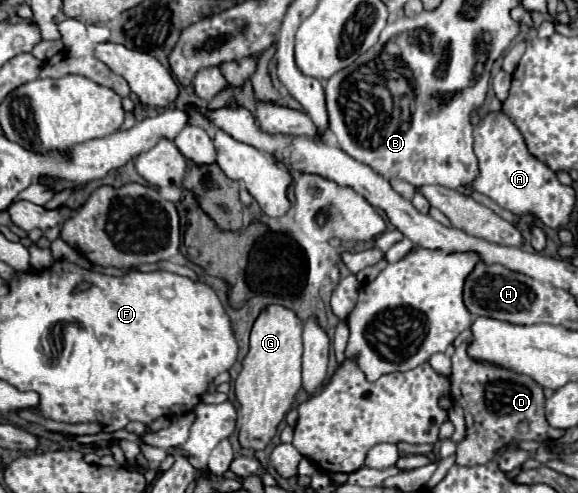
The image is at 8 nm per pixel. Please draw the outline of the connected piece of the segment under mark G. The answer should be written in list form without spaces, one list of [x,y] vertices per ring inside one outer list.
[[[268,305],[266,309],[262,309],[250,329],[250,349],[242,361],[242,371],[236,379],[236,397],[240,401],[238,439],[244,449],[264,449],[268,445],[268,441],[276,435],[280,421],[290,411],[294,395],[298,393],[298,389],[302,385],[300,359],[302,359],[302,319],[292,309],[286,309],[282,305]]]

